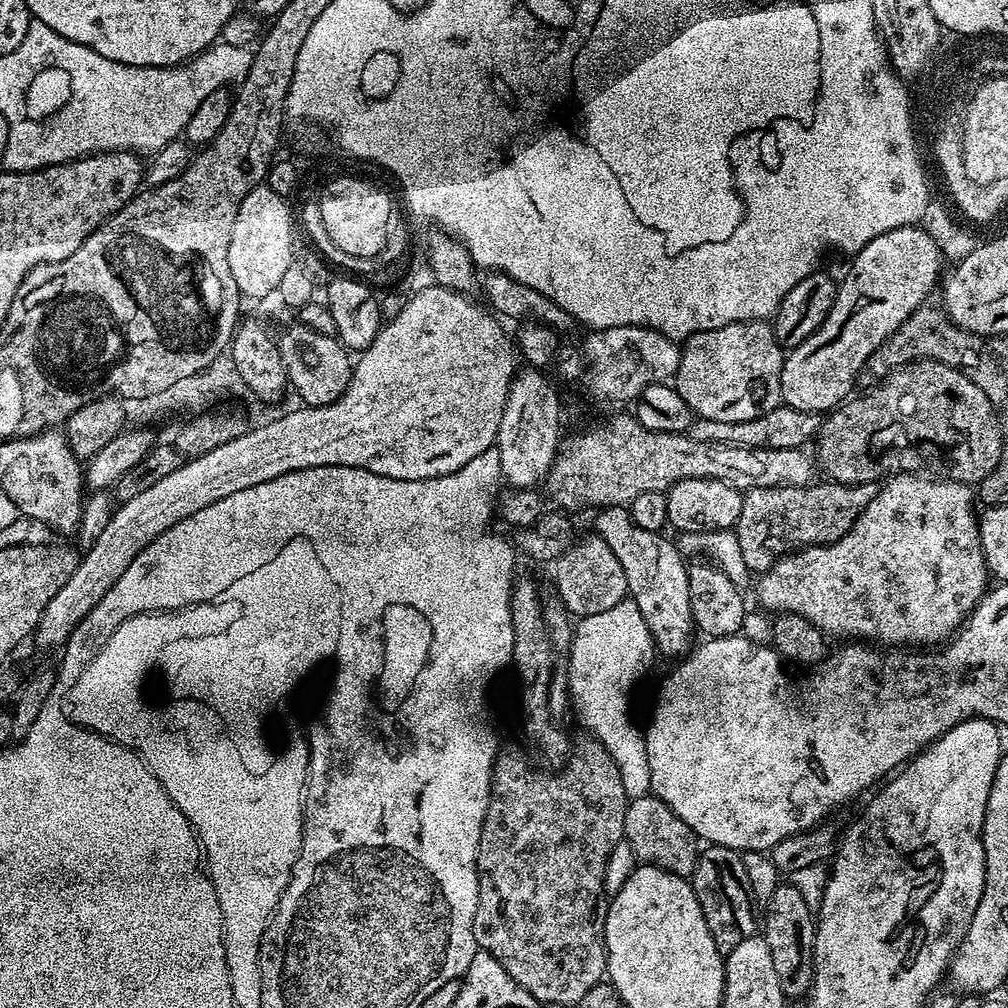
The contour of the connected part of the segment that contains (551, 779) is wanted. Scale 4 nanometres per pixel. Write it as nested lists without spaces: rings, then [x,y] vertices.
[[[588,738],[584,748],[577,747],[574,754],[568,757],[567,764],[559,771],[536,768],[531,768],[522,757],[504,751],[497,755],[496,763],[492,765],[492,798],[488,801],[488,813],[484,819],[476,855],[476,869],[480,875],[480,904],[476,907],[472,919],[472,929],[477,949],[493,956],[502,966],[502,970],[506,970],[506,974],[510,974],[510,978],[514,978],[514,982],[518,982],[518,986],[522,986],[522,990],[526,990],[533,998],[539,1000],[541,1005],[576,1006],[582,998],[586,998],[586,990],[601,983],[606,976],[608,951],[604,949],[605,909],[602,907],[605,903],[604,875],[608,872],[608,859],[611,858],[612,851],[624,840],[624,823],[630,798],[626,790],[622,790],[622,774],[618,774],[616,760],[610,758],[608,751],[595,738]]]

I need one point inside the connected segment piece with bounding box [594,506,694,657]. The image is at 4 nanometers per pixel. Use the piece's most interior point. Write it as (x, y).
(657, 572)

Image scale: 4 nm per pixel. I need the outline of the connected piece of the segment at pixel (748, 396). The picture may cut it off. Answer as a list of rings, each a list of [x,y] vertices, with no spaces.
[[[743,320],[737,324],[722,326],[713,332],[699,332],[698,334],[689,336],[687,340],[683,341],[680,349],[680,365],[674,377],[674,386],[678,390],[678,394],[682,394],[682,398],[686,398],[686,406],[690,406],[690,410],[697,417],[702,419],[714,419],[717,422],[746,422],[747,420],[756,419],[759,416],[765,415],[782,404],[780,399],[782,378],[780,375],[782,374],[785,355],[785,349],[781,348],[776,340],[775,334],[772,332],[771,323],[762,320]]]

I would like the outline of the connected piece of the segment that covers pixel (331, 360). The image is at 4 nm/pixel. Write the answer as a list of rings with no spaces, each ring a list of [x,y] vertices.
[[[293,322],[281,336],[278,336],[282,366],[288,371],[291,391],[301,396],[303,403],[310,408],[321,408],[335,402],[346,390],[352,377],[354,360],[349,349],[345,348],[335,336],[318,334],[310,326]]]

